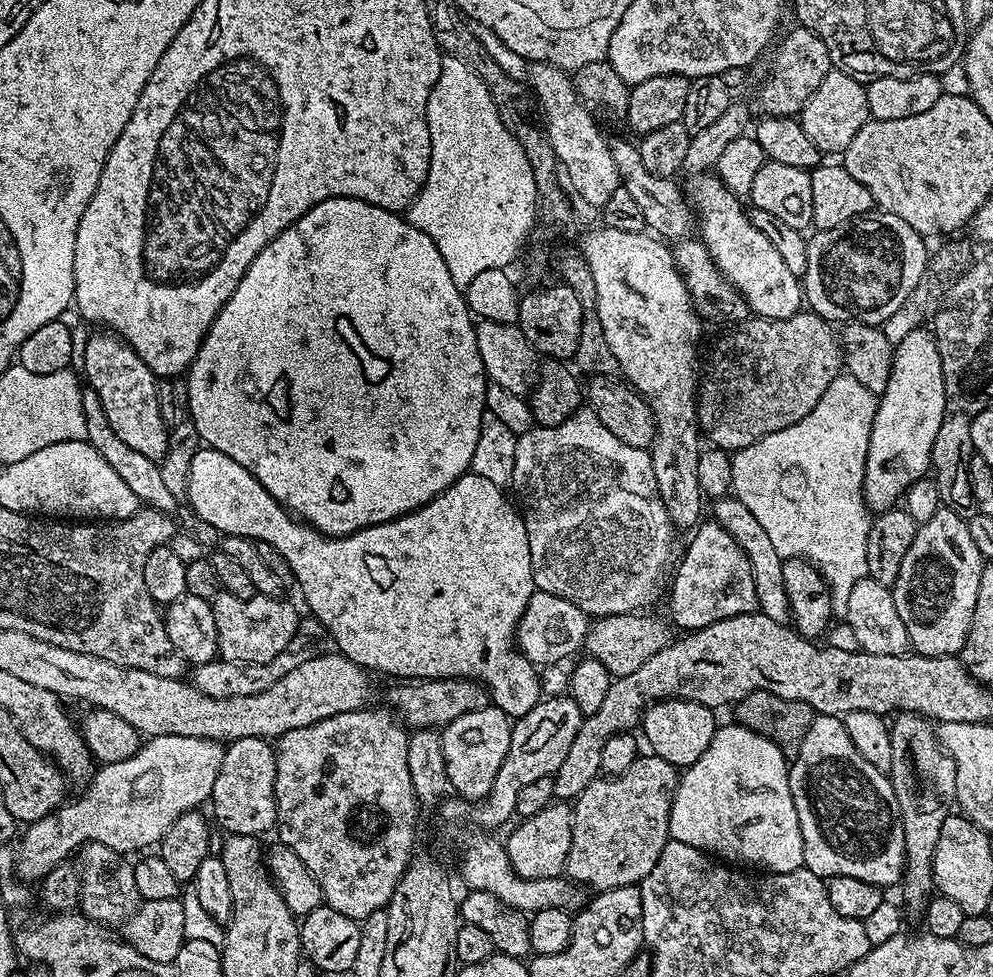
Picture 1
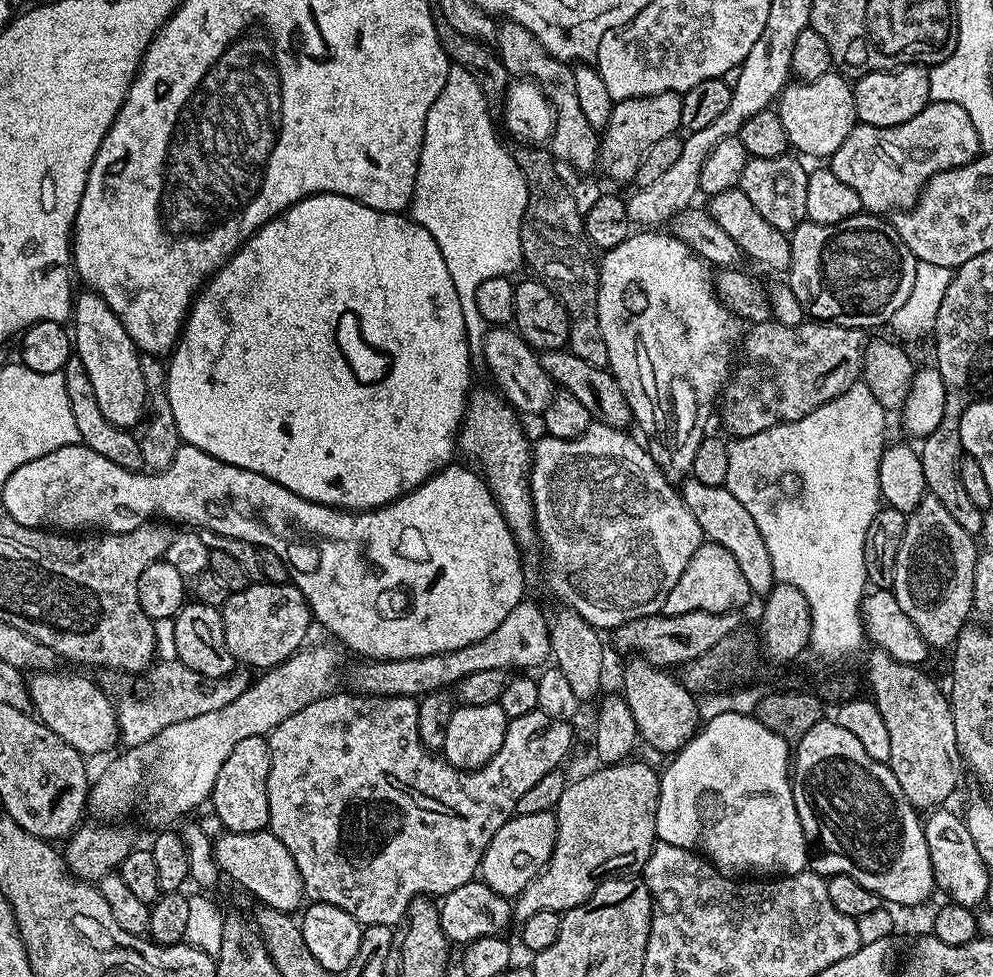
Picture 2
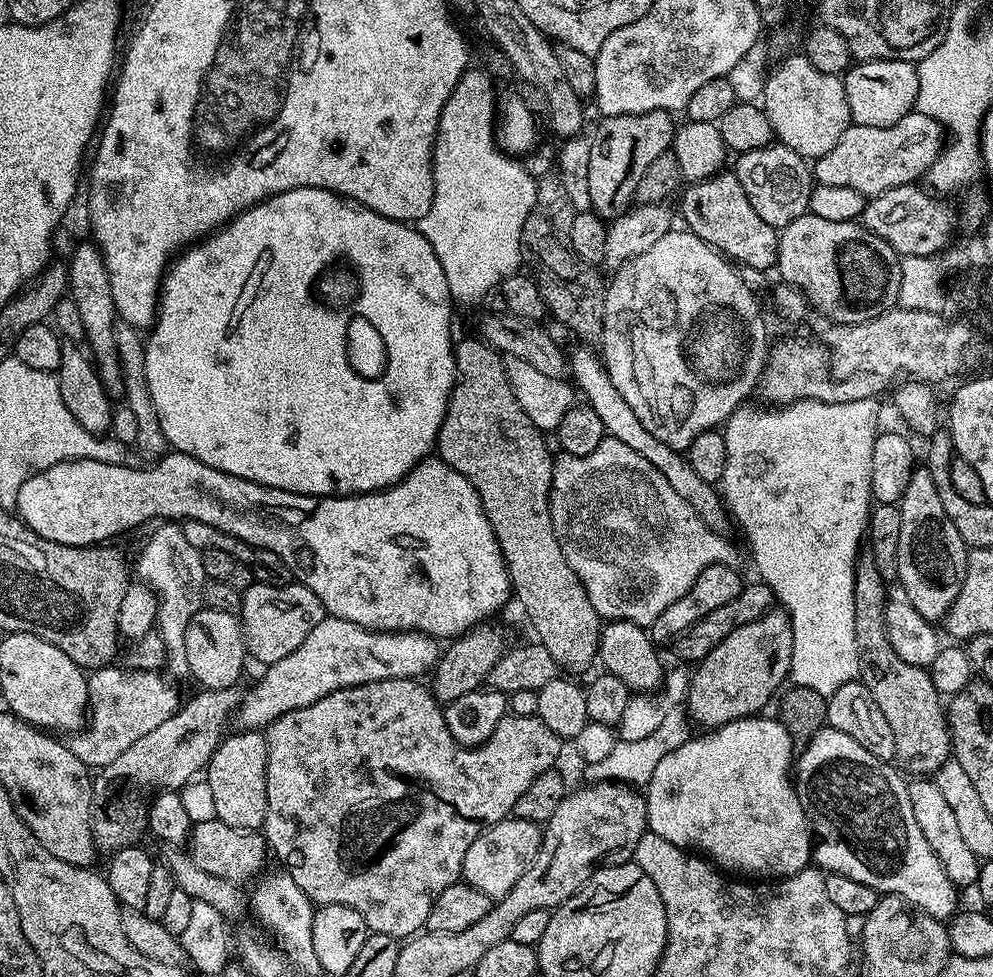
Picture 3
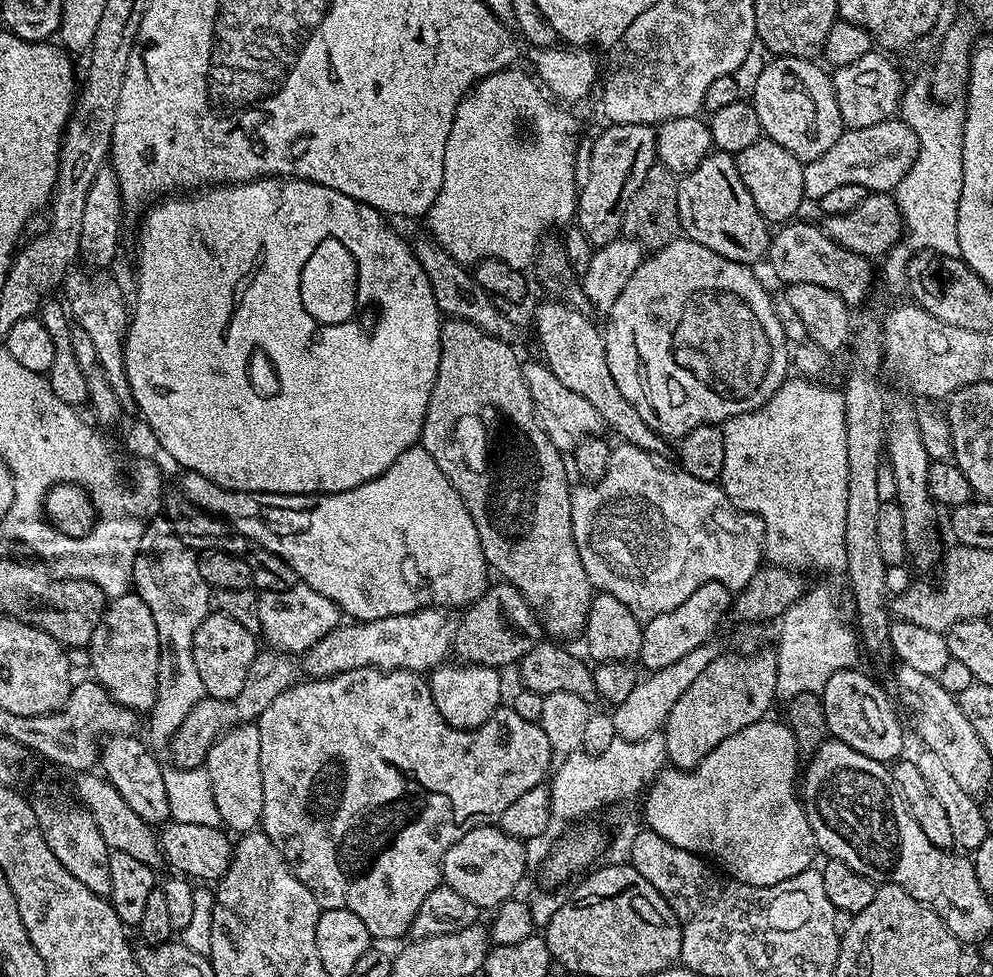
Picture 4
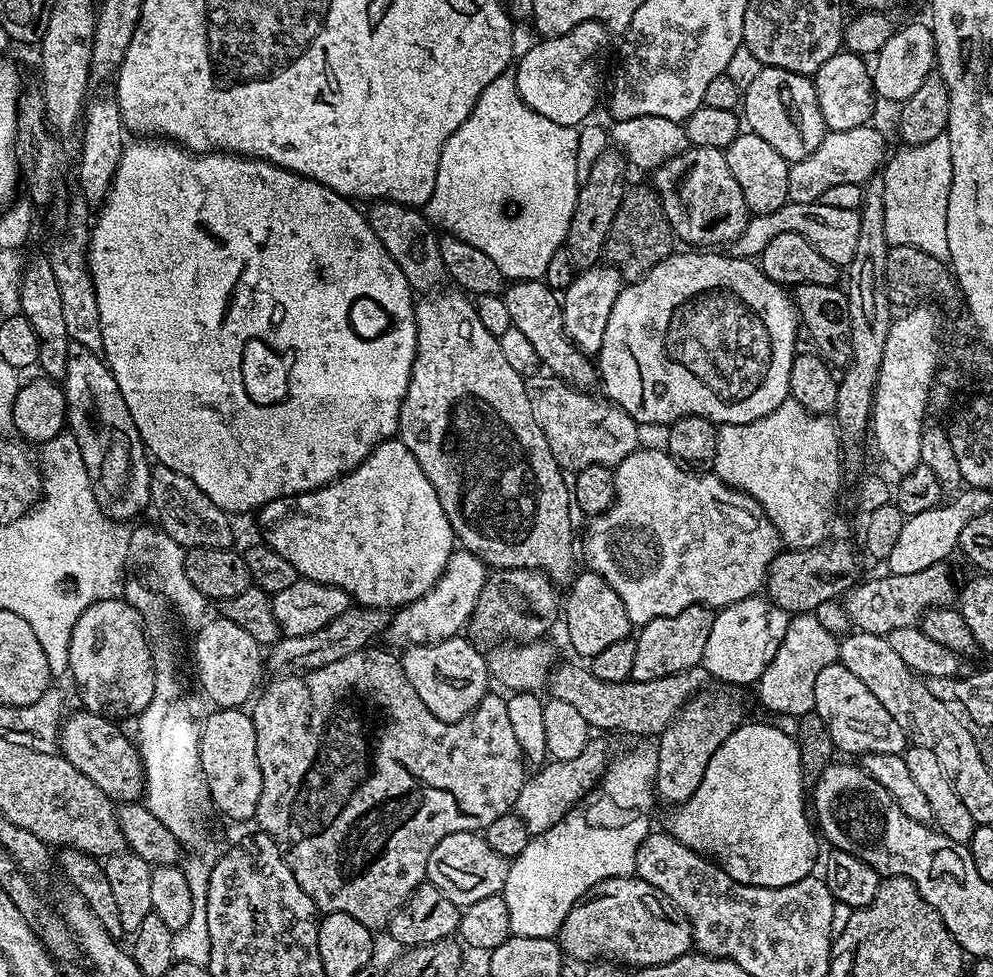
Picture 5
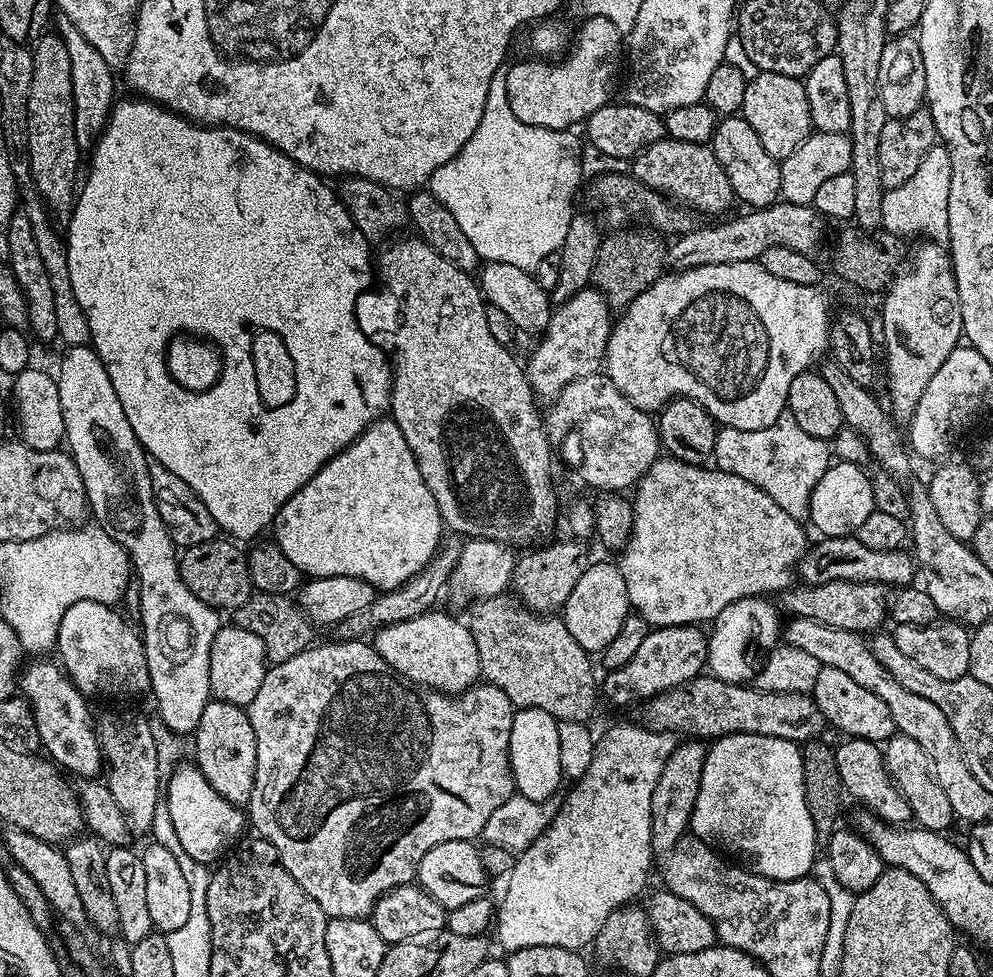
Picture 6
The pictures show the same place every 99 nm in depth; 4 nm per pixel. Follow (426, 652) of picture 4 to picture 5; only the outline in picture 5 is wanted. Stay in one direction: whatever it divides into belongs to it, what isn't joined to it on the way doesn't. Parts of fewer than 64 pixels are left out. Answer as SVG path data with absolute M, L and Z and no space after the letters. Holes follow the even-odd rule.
M467 550L453 551L451 559L448 560L448 569L440 576L440 581L413 604L405 604L397 609L389 619L387 643L393 649L407 650L415 644L437 644L451 636L461 635L468 619L474 614L474 606L478 606L489 575L489 565L475 553Z

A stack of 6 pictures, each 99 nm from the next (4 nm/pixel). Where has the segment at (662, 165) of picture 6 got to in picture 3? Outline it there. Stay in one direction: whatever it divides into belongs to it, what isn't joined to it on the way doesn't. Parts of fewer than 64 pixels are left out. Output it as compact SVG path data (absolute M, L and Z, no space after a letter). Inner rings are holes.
M721 170L709 180L688 184L683 192L684 201L680 204L680 212L688 223L685 224L687 231L702 238L702 242L737 265L751 268L757 273L764 272L767 268L776 268L780 241L777 229L762 222L761 216L754 211L754 206L750 206L750 198L746 198L746 190L742 190L742 182L738 182L735 171Z

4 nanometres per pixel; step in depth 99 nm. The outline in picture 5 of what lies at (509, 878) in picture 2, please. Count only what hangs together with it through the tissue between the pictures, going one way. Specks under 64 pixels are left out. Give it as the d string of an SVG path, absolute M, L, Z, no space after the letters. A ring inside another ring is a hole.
M459 832L450 834L434 846L428 863L427 883L438 886L450 902L467 906L474 902L482 902L482 898L490 898L503 893L504 883L508 878L509 861L494 850L480 832Z

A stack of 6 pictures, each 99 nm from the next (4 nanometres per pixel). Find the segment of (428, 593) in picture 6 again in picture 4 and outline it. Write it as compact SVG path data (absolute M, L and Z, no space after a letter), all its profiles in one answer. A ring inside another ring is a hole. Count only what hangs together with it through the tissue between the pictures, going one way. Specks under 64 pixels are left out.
M275 650L257 651L250 666L250 674L246 674L246 683L240 693L234 694L234 698L229 700L205 695L204 699L193 706L190 714L182 718L178 730L166 744L169 754L172 755L171 763L177 768L199 769L207 761L210 746L214 746L218 737L226 735L231 728L259 720L262 710L266 710L266 706L270 706L270 702L274 702L278 694L282 694L297 683L299 676L296 675L301 675L301 672L301 665L293 653Z

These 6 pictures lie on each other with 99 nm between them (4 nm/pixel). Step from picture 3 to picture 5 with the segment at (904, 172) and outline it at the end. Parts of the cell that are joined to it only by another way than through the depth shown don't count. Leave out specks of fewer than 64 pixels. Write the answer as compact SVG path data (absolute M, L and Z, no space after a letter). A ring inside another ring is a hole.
M865 126L863 128L855 128L854 130L842 130L841 132L825 131L822 142L818 142L818 150L814 150L814 154L806 154L806 158L791 161L788 173L790 174L790 186L788 187L788 199L793 204L798 202L817 203L822 198L822 194L826 194L826 190L830 190L830 186L838 186L842 182L850 182L851 184L865 185L869 180L873 179L872 172L881 167L886 160L886 152L884 156L884 136L878 129L873 126Z

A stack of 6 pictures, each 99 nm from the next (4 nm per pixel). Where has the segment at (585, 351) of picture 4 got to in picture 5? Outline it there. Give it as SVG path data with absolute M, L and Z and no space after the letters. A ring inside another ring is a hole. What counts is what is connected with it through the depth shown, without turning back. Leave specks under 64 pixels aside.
M517 280L505 287L502 297L507 309L510 310L513 329L516 332L520 331L528 339L528 344L536 351L537 358L552 371L549 373L555 379L581 390L592 390L597 387L597 365L589 353L583 352L568 337L564 325L564 306L557 289L549 288L544 280Z

